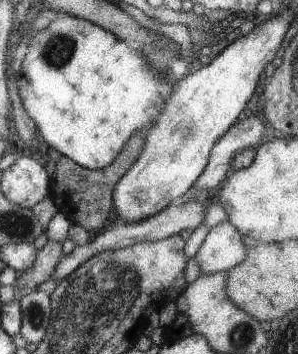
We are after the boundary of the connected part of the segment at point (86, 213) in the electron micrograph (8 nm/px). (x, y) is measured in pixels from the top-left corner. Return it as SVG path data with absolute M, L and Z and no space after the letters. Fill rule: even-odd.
M140 132L130 137L123 146L123 151L115 161L105 169L90 170L79 165L74 159L61 156L56 162L56 170L52 178L53 199L58 208L65 213L74 224L82 226L86 231L97 231L109 219L111 209L115 205L114 191L123 174L134 165L134 161L145 145L144 133Z

